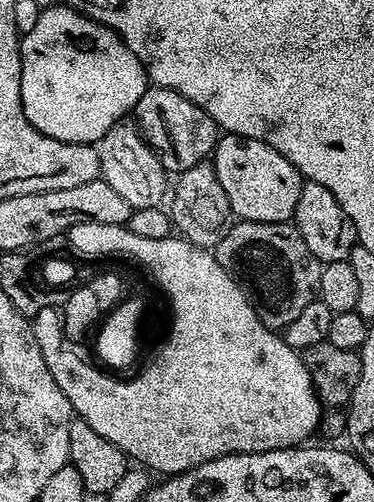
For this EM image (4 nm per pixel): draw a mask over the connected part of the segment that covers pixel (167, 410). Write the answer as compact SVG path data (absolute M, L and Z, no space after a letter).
M78 222L78 226L68 229L66 240L69 240L71 250L79 250L89 254L92 252L113 252L118 250L118 252L132 252L132 256L140 256L141 262L148 260L148 264L152 264L152 268L156 268L156 276L160 276L160 281L163 282L164 288L168 288L168 292L172 292L170 303L176 304L176 332L172 332L170 337L172 344L168 344L168 348L160 348L162 354L158 357L158 362L154 362L152 372L148 372L148 376L137 378L136 384L130 382L128 384L119 384L115 375L101 370L95 363L92 365L90 361L83 360L83 355L80 352L72 352L60 325L61 313L57 309L55 312L55 307L49 306L38 310L38 314L31 317L30 320L32 333L38 342L38 350L42 350L42 358L46 358L46 370L50 370L50 374L54 374L54 382L58 382L58 390L62 390L62 394L66 394L73 413L79 419L90 422L91 428L98 430L98 434L102 434L102 438L110 438L110 442L114 442L114 446L118 446L118 450L122 450L129 461L136 463L137 460L140 463L137 465L143 466L153 473L156 471L164 472L160 474L175 474L190 470L202 462L210 462L214 458L229 456L235 452L273 452L283 448L294 448L311 441L308 439L311 438L312 431L320 424L322 405L316 396L312 379L304 365L303 355L297 349L291 348L284 341L283 335L279 331L270 329L261 322L255 306L248 301L246 293L240 289L240 285L237 284L235 278L216 261L215 255L209 249L199 248L196 244L189 242L189 240L177 238L175 235L167 236L161 240L141 238L123 224L107 224L106 222Z

